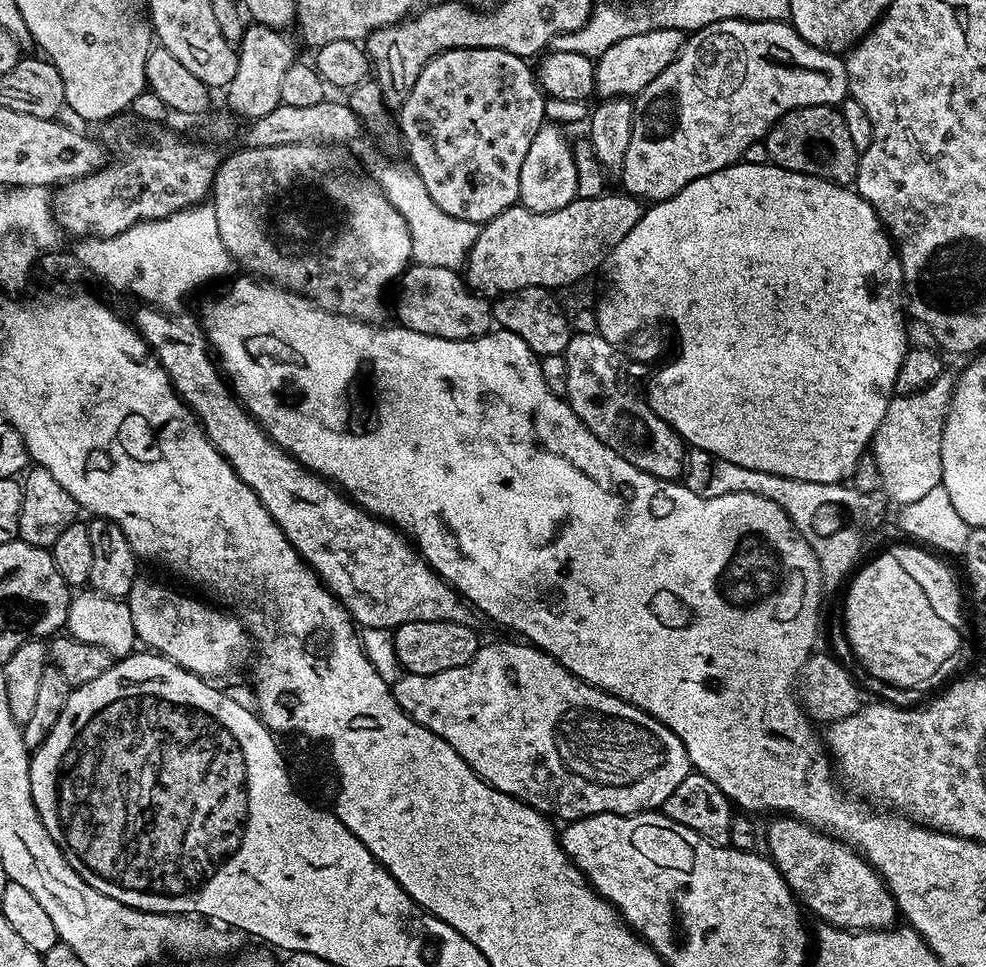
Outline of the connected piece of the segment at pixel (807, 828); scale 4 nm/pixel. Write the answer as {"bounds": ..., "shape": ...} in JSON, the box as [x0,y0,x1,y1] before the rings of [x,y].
{"bounds":[767,815,897,930],"shape":[[[786,815],[773,820],[776,821],[768,828],[767,855],[788,883],[788,887],[792,889],[796,900],[805,909],[808,907],[818,919],[824,920],[820,922],[834,928],[849,930],[888,930],[897,923],[895,898],[885,886],[884,879],[856,849],[819,828],[805,824],[803,820],[793,820],[791,816]]]}

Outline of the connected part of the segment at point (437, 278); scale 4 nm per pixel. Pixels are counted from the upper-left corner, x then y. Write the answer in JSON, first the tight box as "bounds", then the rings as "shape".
{"bounds":[400,266,493,340],"shape":[[[416,266],[403,277],[403,284],[404,289],[400,292],[400,314],[404,318],[403,323],[415,332],[447,340],[472,340],[475,336],[485,336],[488,332],[493,331],[493,301],[481,289],[472,287],[457,269]]]}

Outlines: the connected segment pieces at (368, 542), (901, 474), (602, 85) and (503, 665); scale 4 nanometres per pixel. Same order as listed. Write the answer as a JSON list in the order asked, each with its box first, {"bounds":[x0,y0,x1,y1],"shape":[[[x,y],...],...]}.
[{"bounds":[135,306,474,630],"shape":[[[155,306],[140,307],[144,308],[136,312],[135,327],[148,343],[156,359],[168,371],[173,387],[180,393],[181,399],[199,418],[215,447],[228,459],[232,469],[242,478],[242,482],[246,482],[246,486],[250,486],[250,490],[258,494],[262,506],[266,506],[274,522],[278,522],[278,526],[286,534],[292,547],[320,577],[324,587],[347,608],[361,629],[395,630],[406,622],[439,620],[449,620],[459,624],[473,623],[474,612],[468,601],[447,580],[442,579],[440,573],[428,565],[420,555],[420,549],[397,525],[372,515],[324,477],[309,472],[264,431],[263,423],[257,420],[239,399],[234,398],[229,381],[222,375],[214,359],[214,352],[209,345],[207,335],[199,327],[187,328],[186,325],[179,324],[169,313]]]},{"bounds":[870,375,954,506],"shape":[[[942,375],[928,388],[923,388],[920,392],[909,396],[897,395],[886,410],[886,418],[882,418],[882,422],[878,426],[876,436],[870,445],[870,452],[876,457],[884,489],[893,505],[903,506],[910,502],[918,502],[918,498],[923,498],[929,490],[941,487],[942,434],[946,430],[948,408],[952,405],[954,393],[954,381],[952,382],[950,376]]]},{"bounds":[594,30,685,100],"shape":[[[650,30],[646,34],[634,34],[630,38],[622,38],[610,50],[595,57],[596,69],[594,70],[594,82],[596,83],[595,95],[600,100],[609,100],[626,96],[635,98],[670,62],[678,58],[678,54],[684,48],[685,33],[678,30]]]},{"bounds":[391,642,690,822],"shape":[[[516,642],[520,644],[492,644],[489,646],[481,646],[478,650],[478,654],[469,662],[466,666],[458,666],[454,670],[442,670],[442,674],[404,674],[400,679],[395,681],[391,685],[394,698],[402,706],[402,710],[410,718],[414,718],[414,722],[418,722],[422,726],[426,726],[434,734],[438,734],[438,738],[442,738],[446,742],[450,742],[450,746],[454,746],[454,750],[458,750],[458,754],[467,762],[468,765],[476,773],[483,778],[490,786],[494,786],[498,790],[502,790],[506,794],[510,794],[515,800],[520,800],[523,804],[529,804],[530,807],[538,809],[539,812],[547,814],[549,817],[557,818],[561,816],[561,821],[571,822],[574,820],[580,820],[583,816],[593,816],[594,814],[602,814],[603,812],[609,812],[610,814],[622,814],[623,816],[633,816],[639,812],[651,812],[653,810],[663,809],[666,798],[670,798],[670,794],[674,794],[674,790],[678,786],[678,782],[682,782],[682,778],[686,778],[690,771],[690,765],[688,763],[688,755],[686,754],[686,748],[682,746],[682,742],[674,730],[670,730],[662,722],[658,722],[650,714],[646,714],[638,706],[634,706],[631,700],[623,700],[618,698],[611,692],[604,692],[600,688],[596,688],[592,684],[587,684],[582,678],[578,678],[570,670],[566,670],[560,665],[560,663],[553,657],[549,656],[547,652],[541,652],[539,648],[527,643]]]}]

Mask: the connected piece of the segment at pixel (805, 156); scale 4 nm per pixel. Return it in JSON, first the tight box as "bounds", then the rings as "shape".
{"bounds":[763,104,860,186],"shape":[[[819,104],[790,110],[777,124],[769,128],[763,141],[769,161],[775,164],[777,169],[785,168],[789,172],[810,174],[845,186],[855,181],[860,165],[860,153],[850,139],[850,130],[846,127],[839,107]]]}

